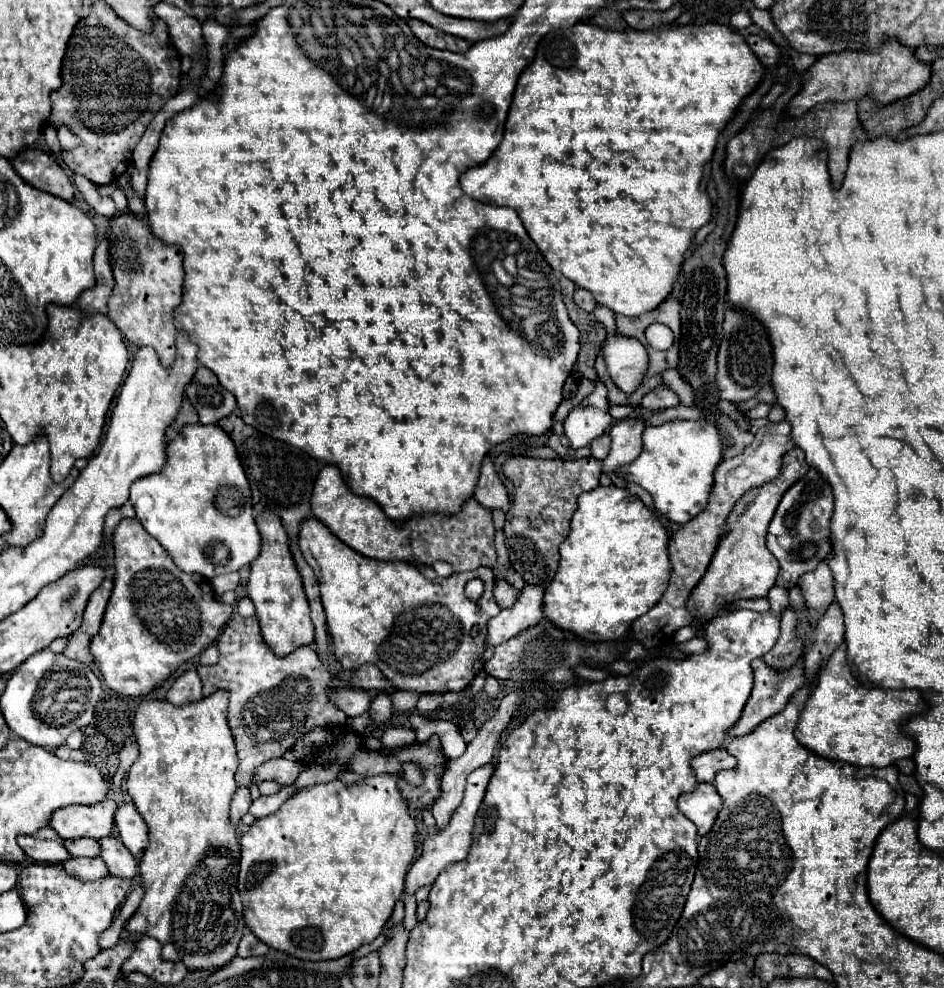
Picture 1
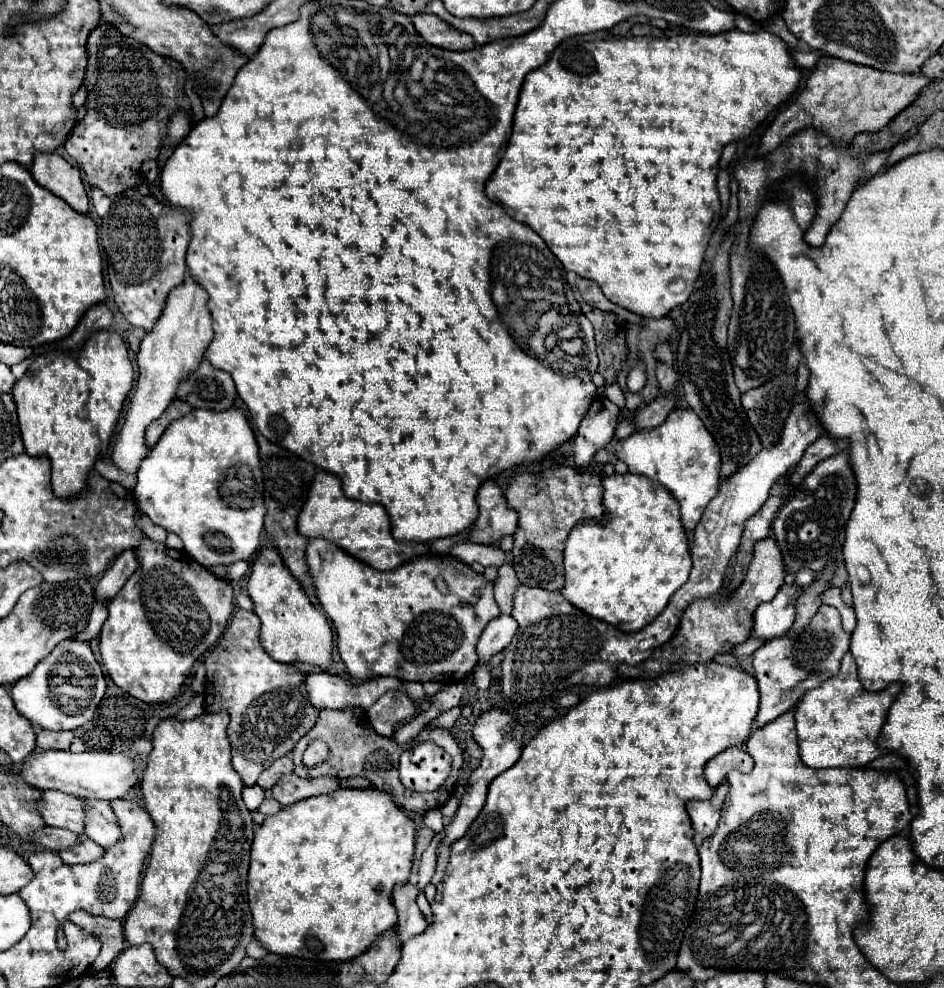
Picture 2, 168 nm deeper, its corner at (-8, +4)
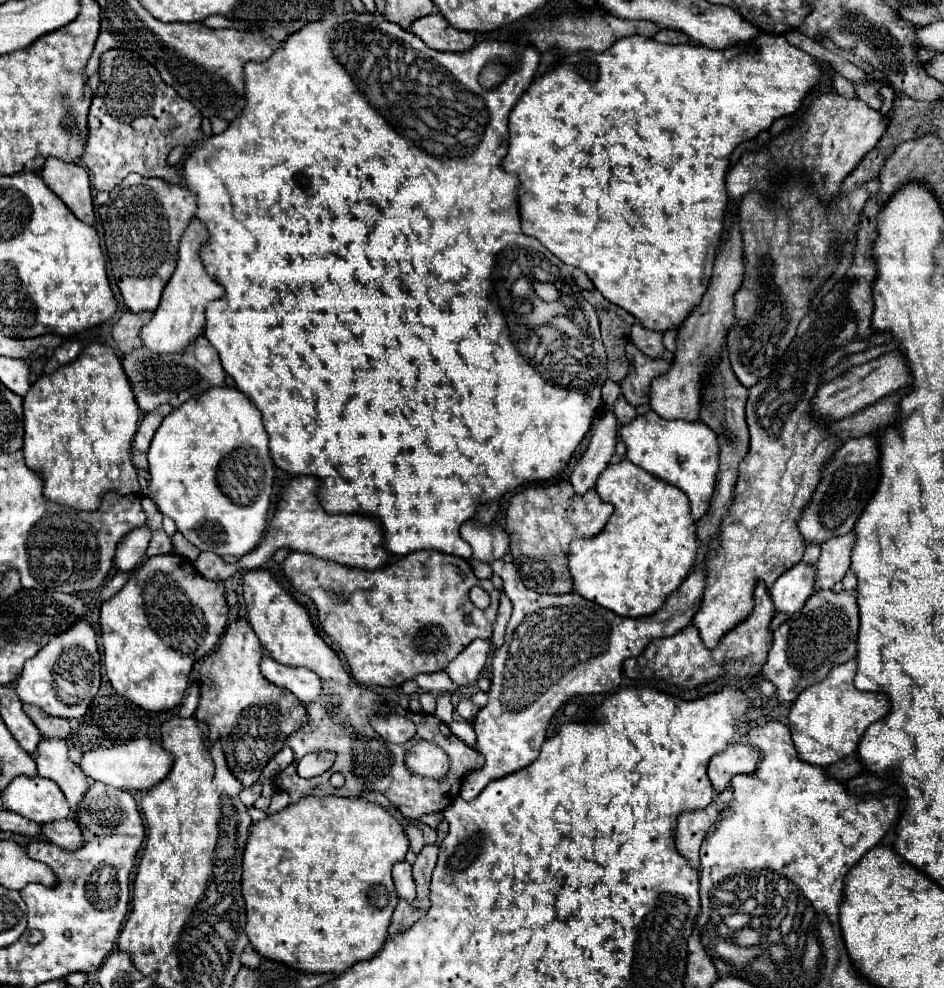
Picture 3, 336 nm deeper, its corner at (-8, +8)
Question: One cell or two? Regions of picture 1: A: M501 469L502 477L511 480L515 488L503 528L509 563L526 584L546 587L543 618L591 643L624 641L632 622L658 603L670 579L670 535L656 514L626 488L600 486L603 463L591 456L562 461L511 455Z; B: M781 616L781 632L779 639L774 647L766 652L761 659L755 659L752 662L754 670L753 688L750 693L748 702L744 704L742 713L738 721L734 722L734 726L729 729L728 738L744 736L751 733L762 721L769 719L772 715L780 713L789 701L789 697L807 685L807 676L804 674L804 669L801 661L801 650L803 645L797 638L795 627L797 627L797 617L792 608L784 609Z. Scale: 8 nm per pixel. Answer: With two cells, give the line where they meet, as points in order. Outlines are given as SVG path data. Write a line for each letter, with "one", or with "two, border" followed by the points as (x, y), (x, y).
A: two, border (599, 486), (586, 490), (577, 497), (568, 534), (558, 547), (558, 564), (546, 587)
B: two, border (761, 657), (767, 666), (780, 671), (789, 668), (800, 660)

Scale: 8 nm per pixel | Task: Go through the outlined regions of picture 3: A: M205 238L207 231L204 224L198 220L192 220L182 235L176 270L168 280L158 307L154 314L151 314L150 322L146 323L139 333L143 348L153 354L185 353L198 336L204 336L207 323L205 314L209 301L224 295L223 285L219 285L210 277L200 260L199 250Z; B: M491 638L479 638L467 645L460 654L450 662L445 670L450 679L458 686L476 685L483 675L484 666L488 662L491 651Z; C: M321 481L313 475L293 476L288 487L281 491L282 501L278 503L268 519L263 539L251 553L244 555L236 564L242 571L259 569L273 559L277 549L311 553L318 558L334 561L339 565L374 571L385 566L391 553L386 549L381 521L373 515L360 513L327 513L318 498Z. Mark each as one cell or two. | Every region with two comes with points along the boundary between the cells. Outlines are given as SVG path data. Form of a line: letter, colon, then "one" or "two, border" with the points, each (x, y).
A: one
B: one
C: one

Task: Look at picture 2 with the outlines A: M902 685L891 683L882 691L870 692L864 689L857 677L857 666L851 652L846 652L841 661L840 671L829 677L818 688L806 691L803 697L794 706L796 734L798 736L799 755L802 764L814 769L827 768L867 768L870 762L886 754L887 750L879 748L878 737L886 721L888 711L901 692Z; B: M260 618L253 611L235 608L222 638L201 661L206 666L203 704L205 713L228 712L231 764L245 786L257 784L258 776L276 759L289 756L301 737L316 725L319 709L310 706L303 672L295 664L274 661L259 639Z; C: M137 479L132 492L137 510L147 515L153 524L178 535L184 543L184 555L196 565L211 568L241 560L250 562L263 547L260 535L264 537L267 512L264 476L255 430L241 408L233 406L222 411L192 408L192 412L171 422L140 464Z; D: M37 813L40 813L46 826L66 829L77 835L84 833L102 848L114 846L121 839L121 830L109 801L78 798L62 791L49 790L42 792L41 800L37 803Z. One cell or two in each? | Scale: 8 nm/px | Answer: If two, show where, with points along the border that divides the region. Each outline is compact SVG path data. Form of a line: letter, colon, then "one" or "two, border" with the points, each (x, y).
A: one
B: one
C: one
D: two, border (83, 798), (84, 815), (84, 832)

